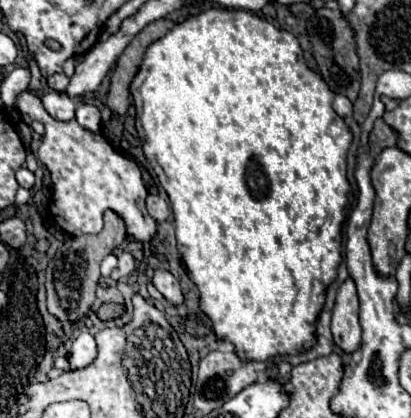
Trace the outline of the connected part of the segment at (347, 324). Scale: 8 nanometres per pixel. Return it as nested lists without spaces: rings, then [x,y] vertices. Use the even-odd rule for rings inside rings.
[[[348,278],[340,288],[336,296],[336,306],[332,312],[332,334],[334,342],[342,348],[342,352],[352,352],[360,344],[360,324],[358,324],[358,294],[356,284],[352,278]]]

